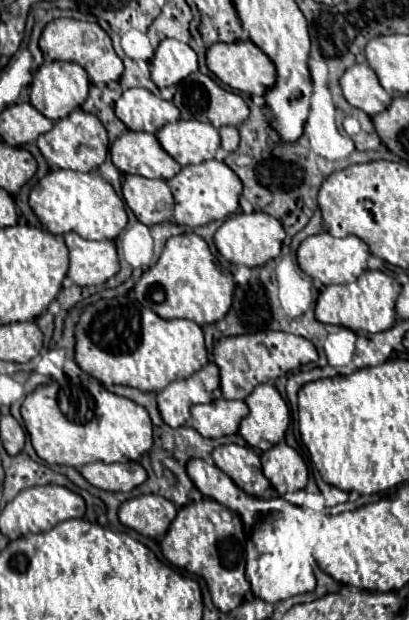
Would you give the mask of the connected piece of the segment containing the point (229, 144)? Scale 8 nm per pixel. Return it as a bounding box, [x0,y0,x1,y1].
[220,127,238,153]

